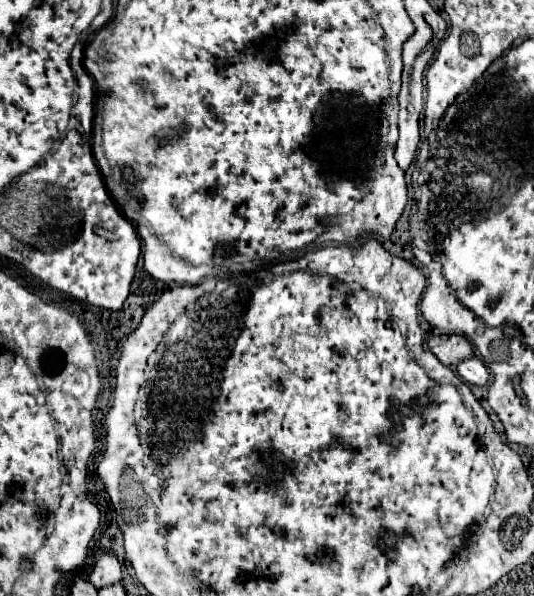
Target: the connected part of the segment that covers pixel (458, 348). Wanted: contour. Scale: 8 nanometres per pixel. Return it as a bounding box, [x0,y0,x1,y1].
[423,334,475,368]

